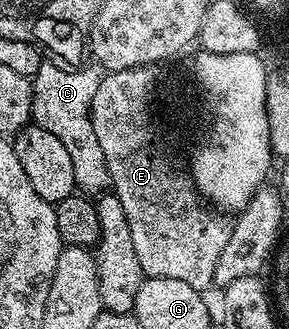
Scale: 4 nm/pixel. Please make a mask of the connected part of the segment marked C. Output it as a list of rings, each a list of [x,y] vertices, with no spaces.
[[[52,59],[41,60],[32,81],[32,121],[38,127],[50,131],[50,135],[55,135],[65,145],[74,163],[77,190],[84,195],[99,195],[110,185],[106,155],[102,155],[102,147],[94,136],[92,122],[92,100],[94,91],[98,91],[102,73],[92,63],[85,69],[76,68],[80,67],[65,67]]]

